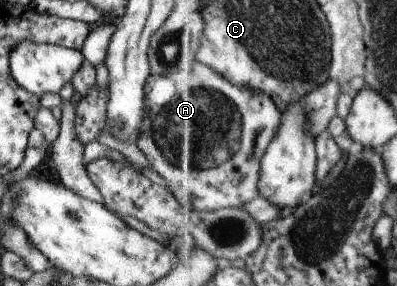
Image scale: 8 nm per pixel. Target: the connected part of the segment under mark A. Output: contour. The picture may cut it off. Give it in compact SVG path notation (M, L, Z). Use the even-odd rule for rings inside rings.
M197 60L192 66L176 67L171 73L149 76L146 83L145 112L143 112L142 124L140 125L141 130L139 130L139 135L136 136L136 145L145 154L149 164L157 171L157 174L161 175L168 191L187 209L193 204L196 210L217 212L227 207L246 207L251 200L255 200L257 196L262 195L262 189L259 188L262 180L262 162L266 158L267 152L270 151L271 144L275 142L275 136L279 134L282 126L283 111L278 104L275 104L275 100L271 96L267 96L265 92L259 92L259 90L243 88L243 85L227 80L227 77L223 76L218 69Z

